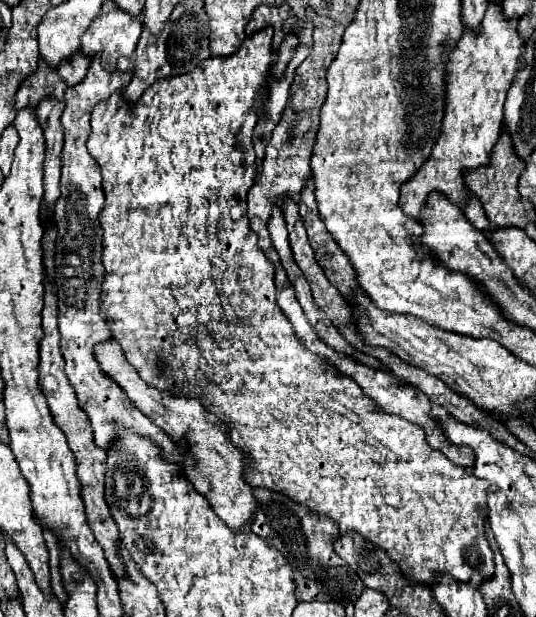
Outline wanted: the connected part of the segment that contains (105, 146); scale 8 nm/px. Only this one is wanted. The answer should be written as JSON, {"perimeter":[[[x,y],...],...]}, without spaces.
{"perimeter":[[[265,26],[263,30],[259,30],[259,32],[251,34],[251,36],[247,36],[235,54],[229,54],[229,56],[211,56],[211,58],[203,60],[193,72],[187,72],[187,74],[181,74],[181,76],[163,78],[163,80],[155,82],[137,102],[131,102],[131,104],[129,104],[129,100],[125,100],[121,92],[115,92],[115,94],[111,94],[107,100],[99,102],[99,104],[93,108],[93,114],[91,114],[91,134],[89,134],[89,140],[87,140],[87,148],[89,148],[89,154],[97,160],[99,168],[101,168],[101,174],[103,174],[103,190],[105,190],[105,208],[103,208],[103,212],[101,212],[101,216],[99,216],[101,226],[103,226],[103,230],[105,230],[105,236],[103,236],[103,268],[105,268],[105,272],[107,272],[107,276],[105,276],[105,280],[103,280],[103,292],[101,292],[101,316],[103,316],[103,320],[107,320],[107,324],[109,324],[109,328],[111,328],[111,332],[113,332],[113,338],[117,338],[119,344],[123,346],[123,350],[125,350],[125,354],[127,354],[127,360],[139,370],[139,376],[141,376],[147,384],[151,384],[153,388],[159,388],[159,390],[163,390],[163,392],[169,392],[171,396],[195,398],[195,400],[199,400],[199,402],[203,404],[203,408],[205,408],[207,412],[215,414],[219,420],[223,420],[225,424],[229,424],[229,428],[231,428],[231,442],[233,442],[241,452],[245,452],[245,454],[253,460],[253,466],[249,466],[249,468],[245,470],[245,476],[243,476],[247,482],[251,482],[253,486],[265,486],[265,488],[277,490],[277,492],[281,492],[281,494],[287,494],[287,496],[289,496],[291,500],[295,500],[297,504],[303,504],[303,506],[311,508],[311,512],[319,512],[319,514],[323,514],[323,516],[333,518],[333,520],[337,522],[341,534],[347,534],[349,530],[359,532],[359,534],[365,536],[369,542],[373,542],[375,546],[383,548],[395,562],[399,562],[399,566],[401,566],[405,578],[409,578],[409,580],[429,584],[429,582],[435,580],[435,574],[449,572],[455,580],[459,580],[459,582],[469,582],[469,586],[475,586],[475,588],[477,588],[477,586],[481,586],[485,580],[489,580],[491,574],[493,574],[493,554],[491,554],[489,542],[485,540],[485,516],[487,516],[487,496],[489,496],[489,486],[487,486],[487,482],[483,482],[481,478],[475,478],[475,474],[473,474],[471,470],[465,470],[465,468],[459,468],[457,464],[453,464],[443,452],[433,450],[433,448],[425,442],[425,432],[423,432],[421,426],[415,426],[415,424],[411,424],[409,420],[405,420],[405,418],[401,418],[401,416],[391,416],[391,414],[385,414],[385,412],[377,412],[373,400],[371,400],[369,396],[365,396],[363,390],[361,390],[351,378],[339,378],[339,376],[335,376],[335,368],[331,368],[331,364],[325,364],[319,356],[313,356],[309,350],[303,348],[303,344],[299,342],[299,338],[297,338],[295,332],[293,332],[291,322],[287,320],[287,316],[281,312],[281,308],[279,308],[277,302],[275,302],[277,288],[275,288],[275,280],[273,280],[273,264],[271,264],[271,260],[269,260],[265,254],[261,254],[261,256],[263,256],[263,262],[261,262],[261,286],[259,286],[259,288],[245,288],[245,286],[239,282],[241,260],[239,260],[239,256],[233,256],[233,250],[229,250],[229,248],[233,248],[233,246],[227,244],[227,240],[225,240],[225,232],[227,232],[227,230],[221,230],[219,224],[223,222],[225,210],[231,208],[231,202],[233,202],[233,200],[239,200],[239,194],[237,194],[237,198],[233,198],[233,192],[231,192],[231,190],[239,190],[239,192],[247,190],[247,184],[243,184],[243,178],[253,180],[253,174],[255,174],[255,150],[251,148],[251,136],[253,136],[251,132],[253,132],[253,128],[255,128],[255,108],[253,108],[253,100],[255,100],[259,88],[263,86],[263,82],[266,80],[269,67],[273,64],[273,48],[271,48],[271,42],[273,42],[273,26]]]}

